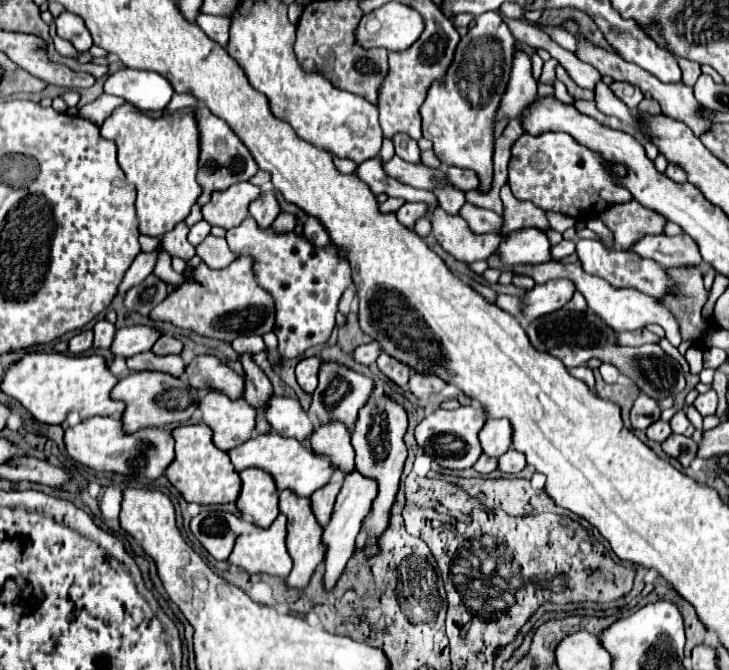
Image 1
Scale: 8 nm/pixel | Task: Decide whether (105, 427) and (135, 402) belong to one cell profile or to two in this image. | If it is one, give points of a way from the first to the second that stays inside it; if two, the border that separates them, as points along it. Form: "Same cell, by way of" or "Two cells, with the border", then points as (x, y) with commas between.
Two cells, with the border (120, 419), (120, 421), (122, 422), (122, 429), (125, 434), (134, 434), (135, 432), (142, 430), (143, 428), (166, 426), (171, 427)

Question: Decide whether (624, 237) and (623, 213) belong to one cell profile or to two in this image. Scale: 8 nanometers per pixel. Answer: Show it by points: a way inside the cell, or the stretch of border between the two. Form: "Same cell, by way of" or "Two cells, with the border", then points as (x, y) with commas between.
Same cell, by way of (626, 225)

